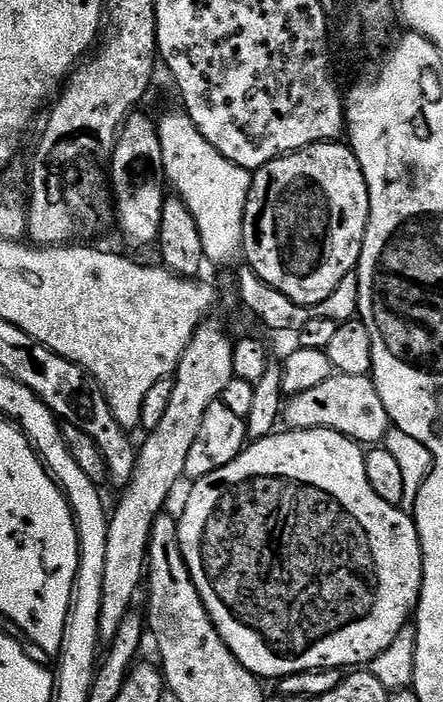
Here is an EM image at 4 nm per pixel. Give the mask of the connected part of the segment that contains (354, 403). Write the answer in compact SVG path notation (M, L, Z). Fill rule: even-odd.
M333 374L319 386L314 386L311 390L302 390L302 394L291 397L284 405L282 420L289 429L298 432L315 428L334 430L361 446L379 445L388 435L390 427L386 406L382 406L382 398L378 398L376 383L373 382L371 375Z

